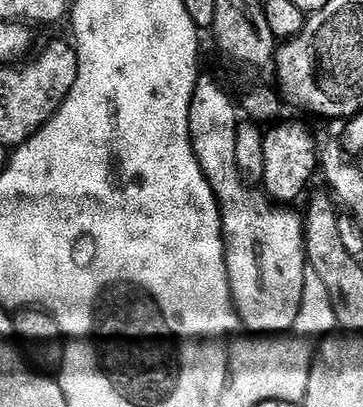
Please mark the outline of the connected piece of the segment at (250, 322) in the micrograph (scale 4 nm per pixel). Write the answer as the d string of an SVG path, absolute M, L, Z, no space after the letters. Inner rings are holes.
M201 76L196 82L194 88L194 96L190 104L190 132L192 133L192 151L196 153L198 164L202 168L202 172L206 176L206 180L212 189L212 195L216 197L216 202L220 206L220 225L224 231L224 259L226 260L226 268L228 269L228 283L230 284L230 292L232 293L232 302L236 305L236 314L240 317L240 326L248 329L252 336L264 336L260 334L280 334L283 330L291 331L298 320L298 312L302 308L302 300L304 299L304 272L306 269L306 259L304 257L304 223L299 213L295 214L292 208L281 208L279 205L273 204L259 189L245 185L238 176L238 166L234 164L234 136L236 135L236 127L238 125L238 106L214 79L208 76Z

